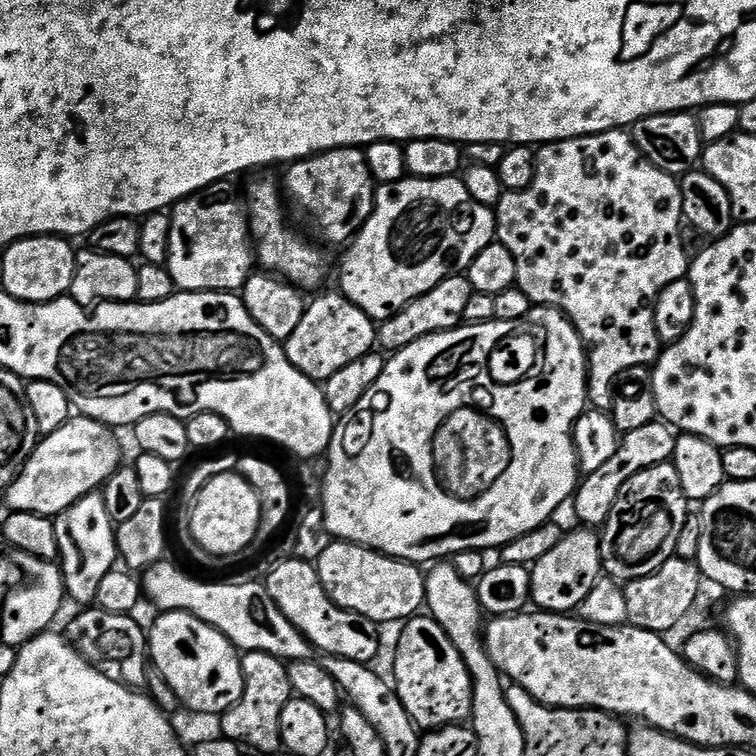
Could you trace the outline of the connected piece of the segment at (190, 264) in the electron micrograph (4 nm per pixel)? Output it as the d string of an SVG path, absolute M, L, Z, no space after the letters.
M232 182L211 184L180 200L171 209L170 250L166 267L179 291L239 293L252 275L254 241L248 209L234 185Z

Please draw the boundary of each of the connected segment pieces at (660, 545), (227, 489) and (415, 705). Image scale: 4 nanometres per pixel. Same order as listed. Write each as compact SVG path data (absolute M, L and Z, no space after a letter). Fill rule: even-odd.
M671 464L650 466L618 494L610 518L602 525L600 537L600 563L603 571L617 582L627 582L646 578L654 574L671 556L676 555L678 537L682 526L686 526L690 515L690 502L682 490L682 481L678 479L678 470Z
M235 470L210 478L210 482L206 482L206 486L202 486L192 507L190 530L194 530L194 538L198 542L198 546L202 546L202 550L215 556L231 558L231 556L238 555L239 552L247 553L250 542L254 542L254 538L258 534L259 525L258 494L254 490L254 486L250 486L250 482L246 482L246 478L242 478L240 473Z
M417 614L401 628L404 629L396 644L391 679L406 714L420 730L464 724L472 715L472 679L466 670L466 662L462 662L462 654L458 654L446 630L442 630L431 615Z

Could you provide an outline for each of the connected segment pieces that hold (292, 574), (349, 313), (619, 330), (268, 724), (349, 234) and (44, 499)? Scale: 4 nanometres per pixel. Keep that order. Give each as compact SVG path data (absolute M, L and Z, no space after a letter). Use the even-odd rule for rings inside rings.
M289 558L272 568L266 579L270 598L278 602L282 614L310 641L317 653L340 656L354 662L371 665L380 652L381 629L370 618L345 608L339 608L320 585L315 563Z
M332 290L325 296L309 303L302 314L302 322L288 340L283 341L284 353L299 372L306 378L323 382L330 374L338 374L342 366L350 366L357 358L362 358L367 352L373 351L378 344L377 325L354 302Z
M611 128L609 132L599 132L569 140L555 140L553 144L543 145L536 152L534 182L530 182L528 188L517 192L505 191L494 211L496 213L496 240L502 246L506 246L506 250L510 250L514 258L515 287L520 288L522 294L526 294L526 298L532 300L533 305L557 308L576 327L588 353L588 398L593 409L603 409L609 403L610 389L617 372L655 365L662 351L658 330L654 326L656 299L658 294L662 294L662 290L666 290L666 286L670 286L670 282L678 282L688 275L690 252L688 256L687 250L684 249L684 236L680 233L684 211L679 179L666 174L666 170L658 170L654 162L647 160L642 150L638 150L638 146L632 140L631 131Z
M246 652L243 653L240 665L244 671L244 693L232 709L223 713L223 735L245 749L279 753L282 748L280 743L282 709L286 707L286 702L294 698L288 677L288 664L265 652Z
M363 147L335 148L319 152L316 156L307 156L304 160L295 161L285 172L288 173L285 174L284 180L282 179L282 188L289 197L293 196L293 200L290 200L291 207L293 204L300 212L308 211L316 219L316 232L326 243L347 245L370 218L372 208L376 204L378 185L370 174Z
M73 415L61 428L54 430L54 434L43 437L37 443L32 456L6 490L7 507L14 512L33 512L55 518L83 496L103 489L104 483L122 464L116 436L117 433L107 424L92 420L89 416Z

